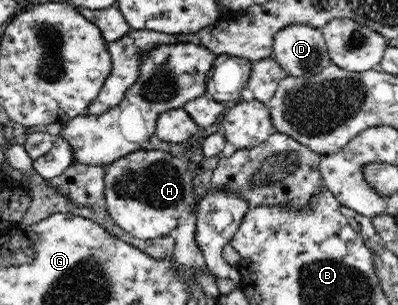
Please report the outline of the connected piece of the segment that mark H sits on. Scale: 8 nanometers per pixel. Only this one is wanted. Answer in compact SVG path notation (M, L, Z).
M140 148L106 166L104 208L122 230L136 238L150 240L166 236L178 226L195 200L192 175L182 159L161 149Z

